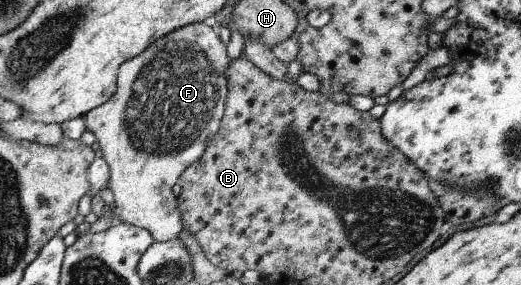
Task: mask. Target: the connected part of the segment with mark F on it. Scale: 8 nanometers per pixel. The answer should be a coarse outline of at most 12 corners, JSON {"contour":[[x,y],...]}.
{"contour":[[170,31],[81,117],[117,221],[179,239],[172,185],[205,153],[230,58]]}

